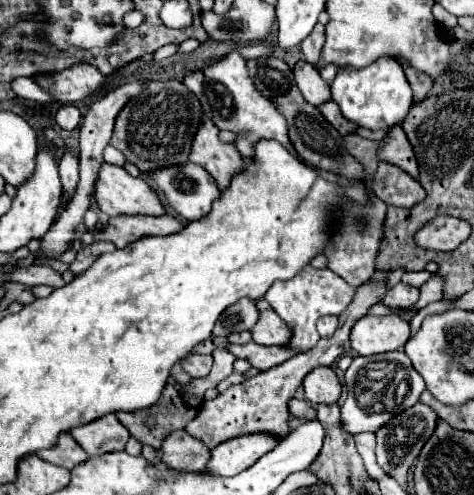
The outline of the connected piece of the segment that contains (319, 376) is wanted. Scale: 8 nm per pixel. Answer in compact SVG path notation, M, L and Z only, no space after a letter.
M315 367L303 379L303 389L307 401L319 403L335 403L341 395L341 383L331 367Z

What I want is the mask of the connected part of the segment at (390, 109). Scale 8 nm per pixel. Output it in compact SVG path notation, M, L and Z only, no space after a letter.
M381 57L365 69L341 69L331 83L331 97L339 105L345 119L371 131L387 131L403 123L413 105L411 87L403 67L391 57Z

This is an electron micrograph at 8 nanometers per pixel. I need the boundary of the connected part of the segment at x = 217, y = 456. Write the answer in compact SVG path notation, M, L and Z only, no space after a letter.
M241 435L229 439L211 451L207 471L221 477L237 475L249 469L265 451L273 451L279 441L281 439L273 439L273 435Z

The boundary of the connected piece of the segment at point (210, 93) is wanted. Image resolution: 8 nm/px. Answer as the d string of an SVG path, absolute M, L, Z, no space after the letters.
M231 51L225 57L209 63L205 69L197 69L197 71L189 71L183 79L185 87L189 87L191 93L197 95L197 99L201 101L201 107L205 111L205 115L219 127L219 129L229 129L233 133L239 133L239 139L235 141L239 153L243 157L251 157L253 155L253 143L257 139L277 139L279 143L283 143L289 151L293 151L289 137L287 137L287 123L281 117L281 113L275 109L275 105L265 99L251 83L251 77L247 73L245 67L245 59Z

